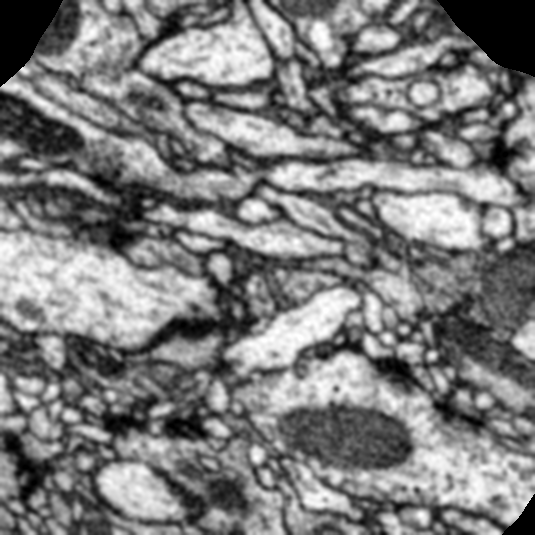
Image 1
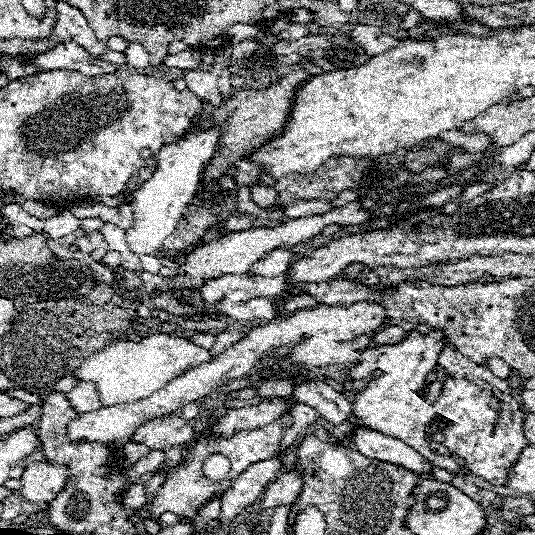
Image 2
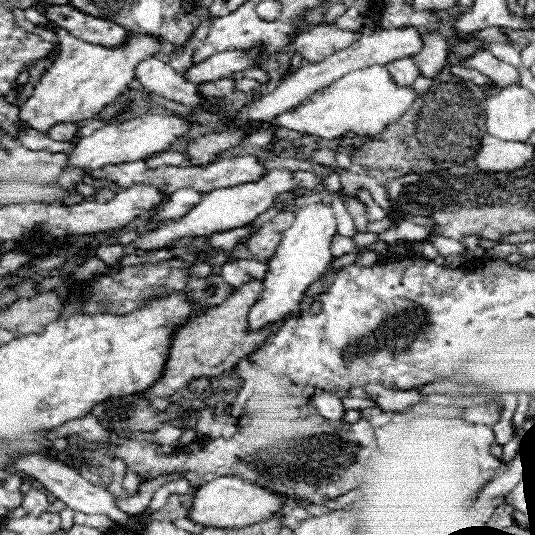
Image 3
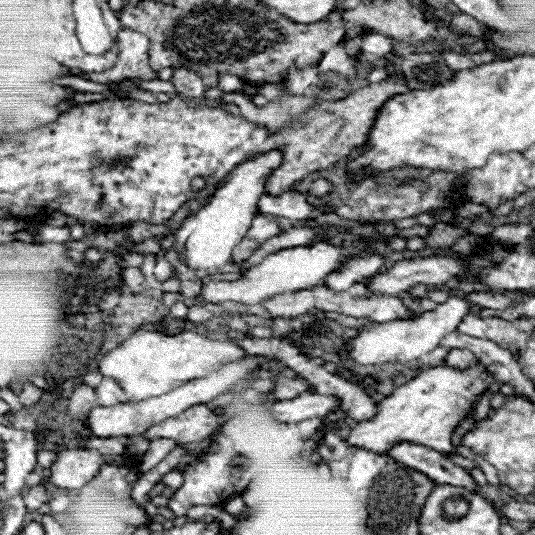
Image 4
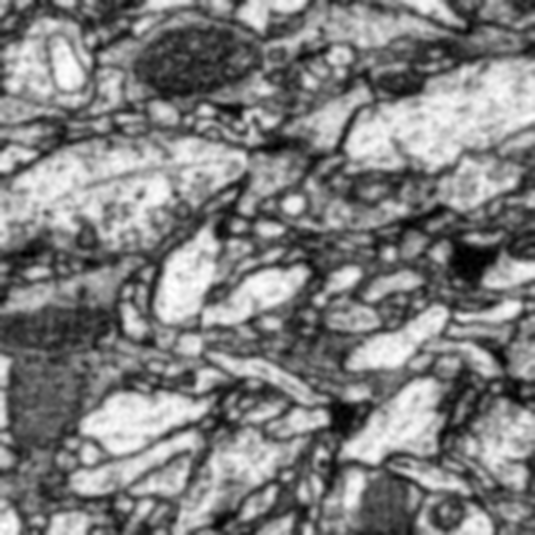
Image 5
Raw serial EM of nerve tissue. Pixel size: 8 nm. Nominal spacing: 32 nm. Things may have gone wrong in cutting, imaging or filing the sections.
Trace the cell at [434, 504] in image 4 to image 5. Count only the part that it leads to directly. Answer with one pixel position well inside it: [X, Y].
[477, 529]

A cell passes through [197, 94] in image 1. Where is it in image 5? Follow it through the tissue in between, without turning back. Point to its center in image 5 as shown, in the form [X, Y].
[446, 368]

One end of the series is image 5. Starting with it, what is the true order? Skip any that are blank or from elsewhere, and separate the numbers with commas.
5, 4, 3, 2, 1

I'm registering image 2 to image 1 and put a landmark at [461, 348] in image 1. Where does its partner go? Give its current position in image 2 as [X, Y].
[51, 269]

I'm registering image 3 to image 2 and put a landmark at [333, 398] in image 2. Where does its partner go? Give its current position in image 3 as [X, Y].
[152, 81]

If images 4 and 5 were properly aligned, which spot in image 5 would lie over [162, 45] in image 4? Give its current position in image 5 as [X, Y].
[136, 77]

